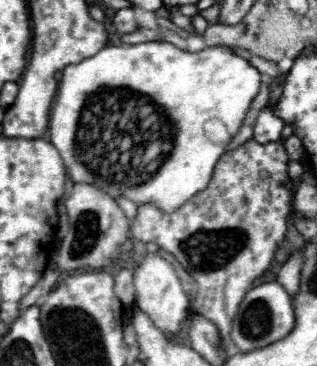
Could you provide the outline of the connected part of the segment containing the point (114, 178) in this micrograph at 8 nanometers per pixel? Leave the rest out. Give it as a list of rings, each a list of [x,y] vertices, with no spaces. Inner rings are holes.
[[[152,41],[152,43],[138,43],[138,45],[106,45],[96,55],[84,59],[82,63],[68,65],[62,73],[60,87],[57,88],[55,100],[52,104],[48,125],[50,143],[56,147],[60,157],[64,159],[66,173],[70,175],[72,183],[88,183],[102,191],[106,191],[112,199],[126,197],[138,205],[150,203],[162,211],[176,211],[184,205],[192,195],[202,191],[214,173],[218,159],[226,153],[232,137],[242,127],[246,111],[260,89],[260,73],[242,57],[236,57],[232,49],[226,47],[208,47],[198,53],[188,53],[172,43]],[[124,89],[132,93],[148,97],[156,109],[170,121],[174,129],[172,151],[162,163],[162,167],[150,175],[148,181],[138,183],[134,177],[134,167],[124,159],[120,151],[120,141],[124,133],[118,129],[114,117],[118,117],[116,101],[122,101],[120,111],[124,113]]]

